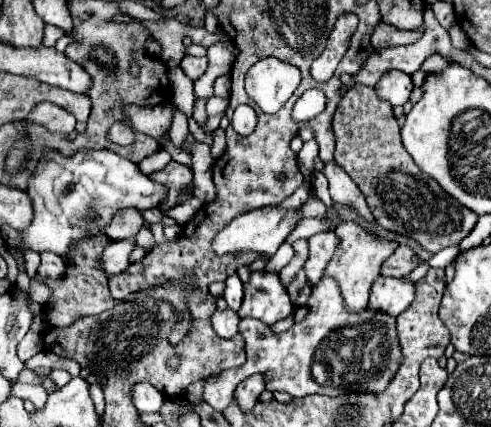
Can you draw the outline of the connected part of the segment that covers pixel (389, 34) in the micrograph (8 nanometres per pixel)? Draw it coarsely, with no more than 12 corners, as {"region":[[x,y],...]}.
{"region":[[380,22],[370,41],[375,49],[412,44],[422,36]]}

